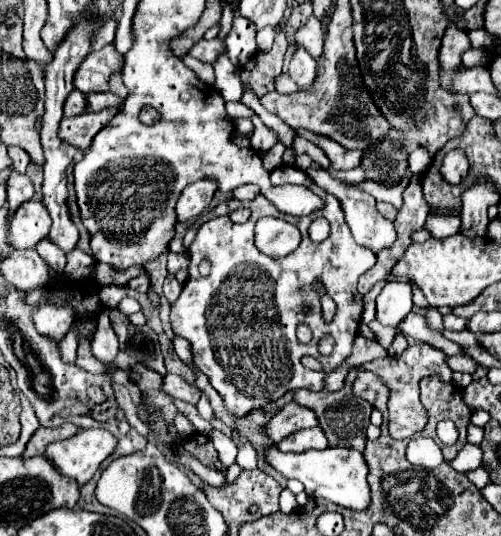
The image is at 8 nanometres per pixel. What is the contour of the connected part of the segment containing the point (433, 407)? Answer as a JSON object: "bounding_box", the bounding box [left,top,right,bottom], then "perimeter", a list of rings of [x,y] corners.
{"bounding_box":[419,376,471,460],"perimeter":[[[437,376],[431,378],[423,378],[419,382],[421,388],[421,402],[425,404],[427,412],[429,412],[429,424],[423,430],[423,436],[437,440],[435,434],[435,424],[439,420],[453,420],[457,424],[459,430],[459,440],[455,446],[443,446],[441,444],[441,452],[445,454],[447,460],[451,460],[451,456],[455,456],[455,452],[459,452],[463,448],[465,440],[465,430],[471,418],[471,410],[463,404],[461,398],[461,390],[453,384],[443,384]]]}

